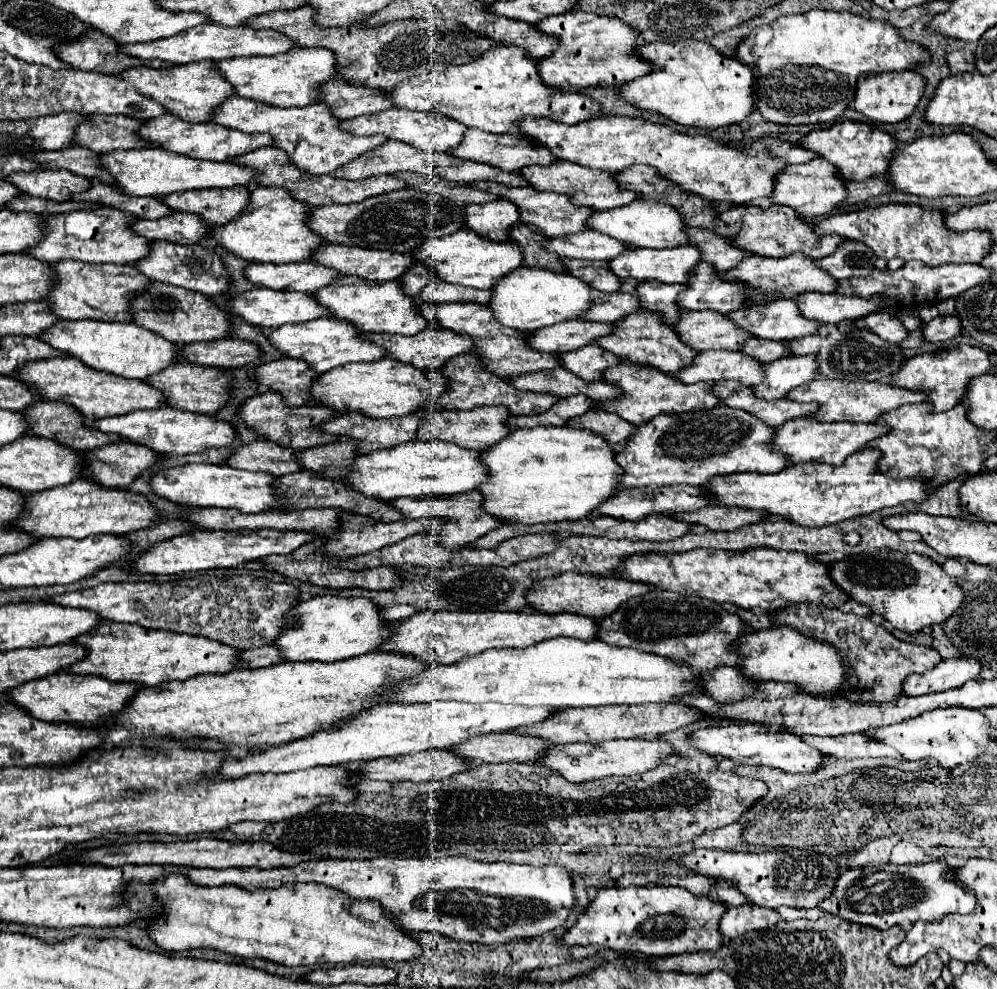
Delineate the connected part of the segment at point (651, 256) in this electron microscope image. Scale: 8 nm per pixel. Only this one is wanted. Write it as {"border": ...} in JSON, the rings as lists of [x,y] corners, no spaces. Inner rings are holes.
{"border":[[[693,246],[683,248],[633,248],[615,256],[607,262],[607,268],[617,278],[635,278],[635,280],[657,280],[665,284],[685,284],[689,270],[699,262],[701,254]]]}

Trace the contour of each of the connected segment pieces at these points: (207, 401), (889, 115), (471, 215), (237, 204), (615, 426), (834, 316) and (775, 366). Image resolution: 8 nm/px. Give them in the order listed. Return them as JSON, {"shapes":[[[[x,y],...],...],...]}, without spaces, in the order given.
{"shapes":[[[[175,362],[173,366],[167,366],[163,372],[149,376],[145,382],[157,386],[157,390],[163,392],[167,406],[195,414],[215,414],[229,398],[229,376],[215,368],[203,368],[187,362]]],[[[915,70],[887,72],[887,74],[863,74],[859,76],[859,84],[855,90],[855,110],[873,122],[887,122],[887,124],[901,122],[909,114],[913,114],[915,106],[919,104],[923,96],[923,86],[925,86],[925,78],[917,74]]],[[[505,198],[485,202],[485,204],[467,204],[465,206],[465,224],[467,230],[485,238],[507,238],[507,230],[519,220],[519,210]]],[[[203,188],[203,192],[175,192],[161,196],[173,212],[191,212],[207,224],[227,224],[249,202],[247,188]]],[[[589,410],[585,412],[583,416],[575,418],[575,420],[569,420],[565,426],[569,428],[583,428],[583,430],[589,430],[589,432],[595,432],[599,436],[603,436],[613,452],[623,452],[625,448],[625,442],[629,436],[633,436],[635,432],[635,426],[625,422],[623,418],[619,418],[617,414],[609,414],[609,412],[595,412],[595,410]]],[[[805,292],[795,300],[795,304],[803,318],[815,320],[819,324],[839,324],[847,320],[859,320],[879,310],[879,300],[861,300],[821,292]]],[[[783,356],[783,360],[763,364],[763,374],[765,380],[753,386],[755,396],[761,400],[779,400],[789,390],[815,380],[817,360],[815,356]]]]}

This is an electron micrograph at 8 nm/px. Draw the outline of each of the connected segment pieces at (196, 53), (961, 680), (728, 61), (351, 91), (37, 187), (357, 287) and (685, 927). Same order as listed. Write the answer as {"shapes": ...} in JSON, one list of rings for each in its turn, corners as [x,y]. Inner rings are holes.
{"shapes":[[[[201,24],[187,32],[175,34],[171,38],[161,38],[153,42],[143,44],[123,44],[119,50],[133,58],[157,58],[171,64],[187,64],[187,62],[201,62],[201,60],[223,60],[223,58],[239,58],[239,56],[271,56],[279,52],[287,52],[295,48],[295,44],[285,38],[283,34],[275,30],[251,30],[247,26],[235,26],[235,28],[223,28],[215,24]]],[[[951,658],[941,660],[935,668],[923,674],[911,674],[903,682],[903,696],[921,696],[931,692],[945,692],[951,688],[961,688],[967,680],[973,680],[981,672],[981,662],[977,658]]],[[[691,38],[679,40],[679,42],[651,42],[651,44],[637,46],[635,56],[639,56],[641,60],[647,60],[649,64],[659,66],[659,70],[619,86],[619,98],[639,110],[665,116],[667,120],[681,126],[695,126],[695,128],[707,128],[707,130],[737,124],[743,118],[747,118],[747,114],[753,110],[753,90],[751,90],[753,70],[737,62],[735,58],[721,56],[707,42],[699,42]]],[[[331,80],[331,84],[327,84],[327,88],[323,90],[327,92],[327,96],[323,96],[323,100],[319,102],[325,102],[331,108],[331,114],[335,114],[335,118],[339,120],[393,108],[391,96],[379,88],[355,86],[345,84],[343,80]]],[[[33,170],[33,172],[15,172],[15,176],[7,176],[7,182],[11,182],[21,194],[35,196],[35,198],[47,198],[47,200],[69,200],[71,194],[83,192],[91,188],[91,182],[83,176],[75,176],[67,170]]],[[[343,276],[333,280],[333,284],[329,284],[327,288],[315,290],[311,296],[329,312],[331,318],[345,320],[361,332],[387,332],[411,336],[427,328],[427,320],[417,314],[417,302],[403,294],[399,280],[371,282],[359,280],[357,276]]],[[[641,886],[641,888],[601,888],[589,906],[579,914],[577,922],[563,934],[561,942],[567,946],[599,946],[617,952],[637,952],[647,956],[671,956],[683,952],[715,950],[721,946],[723,936],[719,934],[719,918],[725,906],[713,902],[709,896],[693,896],[679,886]]]]}

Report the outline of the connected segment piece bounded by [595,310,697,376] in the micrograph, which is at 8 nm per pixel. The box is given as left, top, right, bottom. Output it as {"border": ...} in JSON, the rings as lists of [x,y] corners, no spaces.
{"border":[[[637,310],[631,316],[625,316],[623,320],[615,322],[615,332],[611,332],[611,336],[603,336],[599,340],[595,340],[597,346],[601,346],[603,350],[619,356],[621,360],[627,360],[631,364],[639,364],[639,366],[653,366],[663,374],[675,374],[681,368],[685,368],[687,364],[691,364],[691,360],[695,358],[695,350],[689,348],[687,344],[683,344],[679,340],[679,336],[675,334],[675,330],[667,324],[661,322],[661,316],[655,312],[647,312],[647,310]]]}

